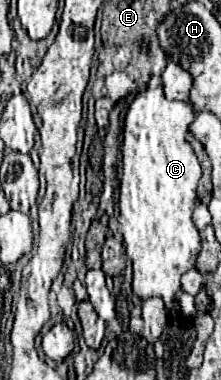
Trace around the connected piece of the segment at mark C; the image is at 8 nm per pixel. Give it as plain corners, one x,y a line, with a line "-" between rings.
162,84
158,86
148,86
144,92
138,92
134,96
134,100
130,102
128,106
128,112
126,112
126,120
124,120
124,142
122,142
122,164
124,164
124,170
122,170
122,180
120,180
120,198
118,198
118,208
120,208
120,216
118,216
118,224
120,224
120,232
124,236
124,248
126,248
126,254
128,258
132,260
132,266
134,266
134,282
132,282
132,290
134,294
138,294
142,300
144,298
150,298
150,296
160,296
164,302
166,302
166,308
172,306
172,302
176,300
176,292
180,290
180,276
184,272
188,272
190,268
194,268
194,262
200,254
200,234
192,222
192,210
194,210
194,204
196,204
196,186
198,186
198,180
200,180
200,162
192,150
192,146
186,142
186,134
188,134
188,126
190,122
196,118
196,112
194,112
194,106
190,106
190,102
178,102
178,100
168,100
164,96
164,90
162,90

